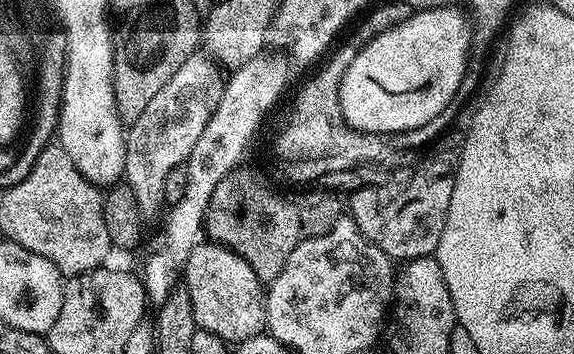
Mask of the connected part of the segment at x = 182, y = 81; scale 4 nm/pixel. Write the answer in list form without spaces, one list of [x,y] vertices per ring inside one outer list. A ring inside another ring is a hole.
[[[198,61],[182,66],[180,72],[176,72],[176,76],[172,76],[172,80],[160,88],[160,93],[152,99],[148,108],[144,108],[140,120],[128,127],[124,182],[132,188],[143,219],[150,220],[163,213],[167,205],[164,180],[168,180],[168,172],[186,162],[217,107],[223,79],[218,79],[219,71],[213,65],[205,66]]]

